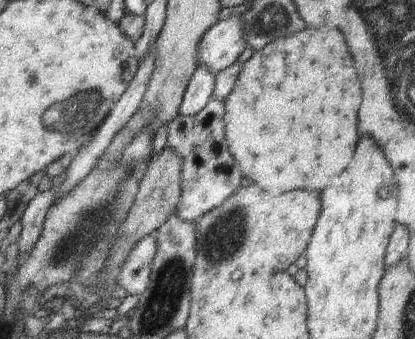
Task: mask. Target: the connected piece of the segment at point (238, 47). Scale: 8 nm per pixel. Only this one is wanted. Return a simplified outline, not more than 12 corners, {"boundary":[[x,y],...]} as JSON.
{"boundary":[[240,16],[217,21],[197,45],[215,75],[247,47]]}

